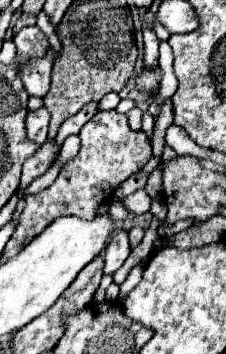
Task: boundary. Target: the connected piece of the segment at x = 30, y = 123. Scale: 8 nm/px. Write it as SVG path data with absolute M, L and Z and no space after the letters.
M39 108L27 114L27 136L37 142L43 144L47 140L47 124L49 124L49 112L47 108Z

